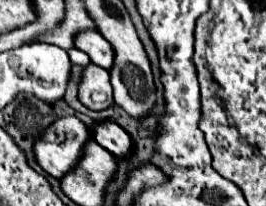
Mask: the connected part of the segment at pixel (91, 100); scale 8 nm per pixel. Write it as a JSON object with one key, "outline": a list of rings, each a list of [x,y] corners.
{"outline":[[[89,63],[79,85],[79,101],[93,111],[109,109],[113,105],[113,87],[109,83],[109,71]]]}

